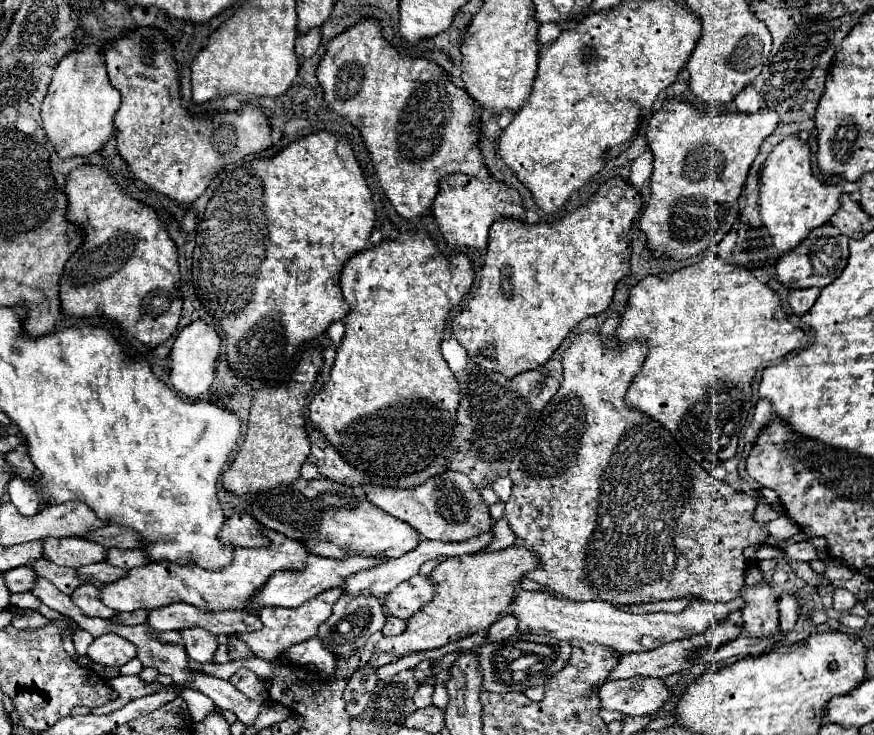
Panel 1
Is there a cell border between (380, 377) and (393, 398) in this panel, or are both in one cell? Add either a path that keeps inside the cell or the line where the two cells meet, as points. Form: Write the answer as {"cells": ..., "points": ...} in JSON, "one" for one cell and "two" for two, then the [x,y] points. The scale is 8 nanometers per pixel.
{"cells":"one","points":[[385,387]]}

